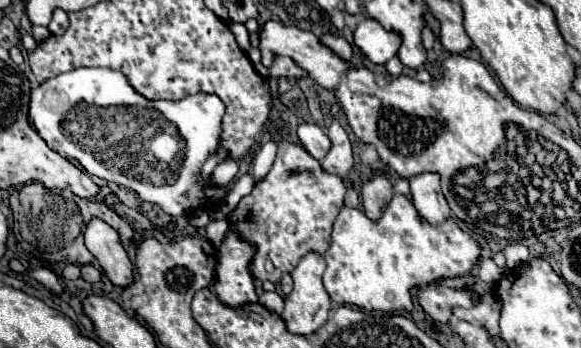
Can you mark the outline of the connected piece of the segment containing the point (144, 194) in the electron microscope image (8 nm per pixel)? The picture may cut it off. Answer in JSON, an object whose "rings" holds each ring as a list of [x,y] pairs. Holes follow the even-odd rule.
{"rings":[[[79,67],[67,73],[61,73],[53,79],[47,79],[37,89],[31,91],[29,103],[29,123],[37,129],[37,133],[45,139],[45,143],[57,151],[61,157],[77,159],[91,175],[105,179],[109,183],[117,183],[121,187],[133,189],[141,201],[149,201],[159,205],[163,213],[171,217],[185,215],[189,217],[197,209],[213,209],[225,197],[225,187],[207,185],[207,179],[199,179],[201,165],[217,151],[221,137],[221,117],[225,115],[225,103],[213,93],[195,93],[183,99],[167,101],[167,99],[145,99],[137,95],[133,87],[129,87],[129,79],[121,75],[121,71],[113,71],[109,67]],[[159,135],[181,135],[185,143],[181,145],[181,159],[173,163],[163,163],[153,157],[149,149],[149,141]]]}

